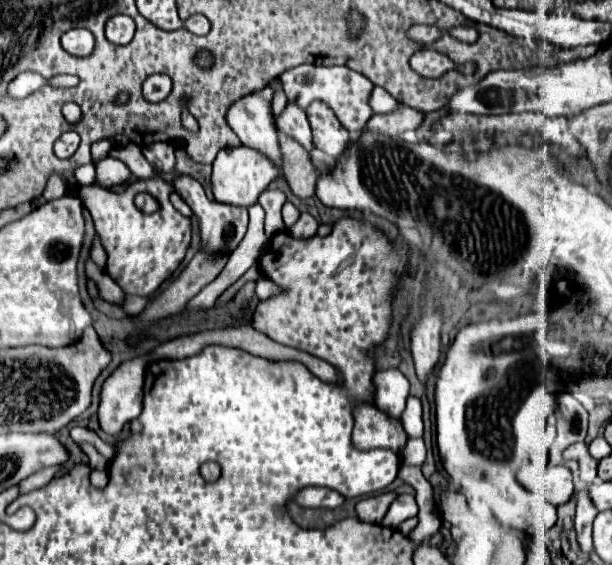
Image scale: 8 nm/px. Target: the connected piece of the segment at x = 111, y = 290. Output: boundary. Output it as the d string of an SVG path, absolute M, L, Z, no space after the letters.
M92 260L86 262L86 274L88 274L88 280L92 280L96 284L98 296L102 300L106 300L108 304L114 304L114 306L122 306L124 304L122 288L104 270L100 270Z

